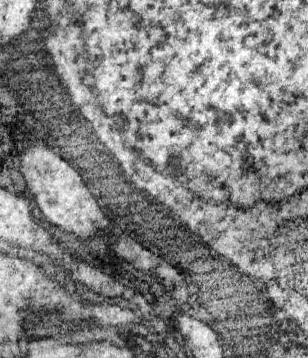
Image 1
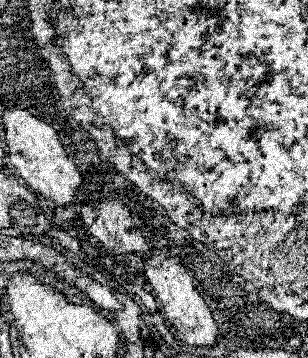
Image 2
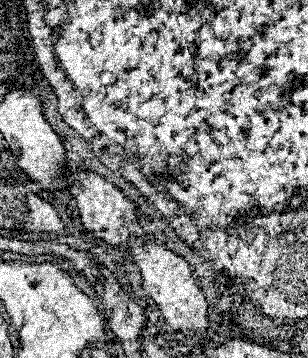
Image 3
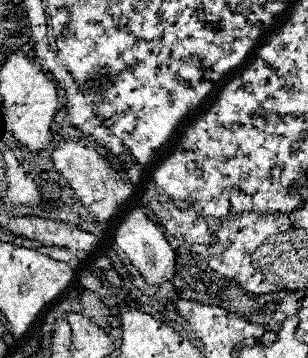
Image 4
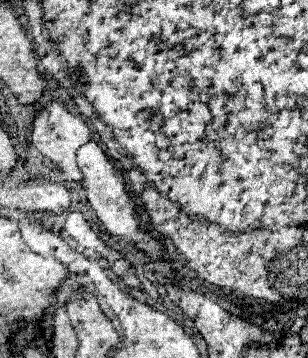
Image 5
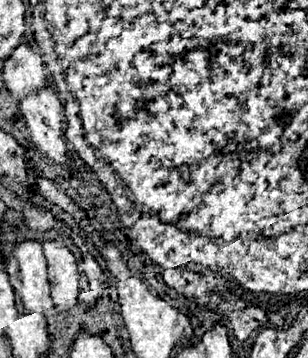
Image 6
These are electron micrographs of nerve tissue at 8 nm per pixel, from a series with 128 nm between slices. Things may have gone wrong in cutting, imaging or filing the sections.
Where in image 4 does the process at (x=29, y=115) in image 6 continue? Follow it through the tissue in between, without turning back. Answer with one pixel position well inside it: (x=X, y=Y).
(x=137, y=235)

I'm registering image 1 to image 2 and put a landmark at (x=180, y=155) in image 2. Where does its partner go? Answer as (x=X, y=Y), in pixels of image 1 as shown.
(x=180, y=155)

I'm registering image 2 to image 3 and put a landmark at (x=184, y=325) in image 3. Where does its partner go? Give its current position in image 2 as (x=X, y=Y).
(x=180, y=316)

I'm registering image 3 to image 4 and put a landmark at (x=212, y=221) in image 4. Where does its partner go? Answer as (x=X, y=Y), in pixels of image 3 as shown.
(x=225, y=238)

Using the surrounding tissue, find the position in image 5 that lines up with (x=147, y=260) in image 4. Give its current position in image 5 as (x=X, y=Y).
(x=159, y=270)

